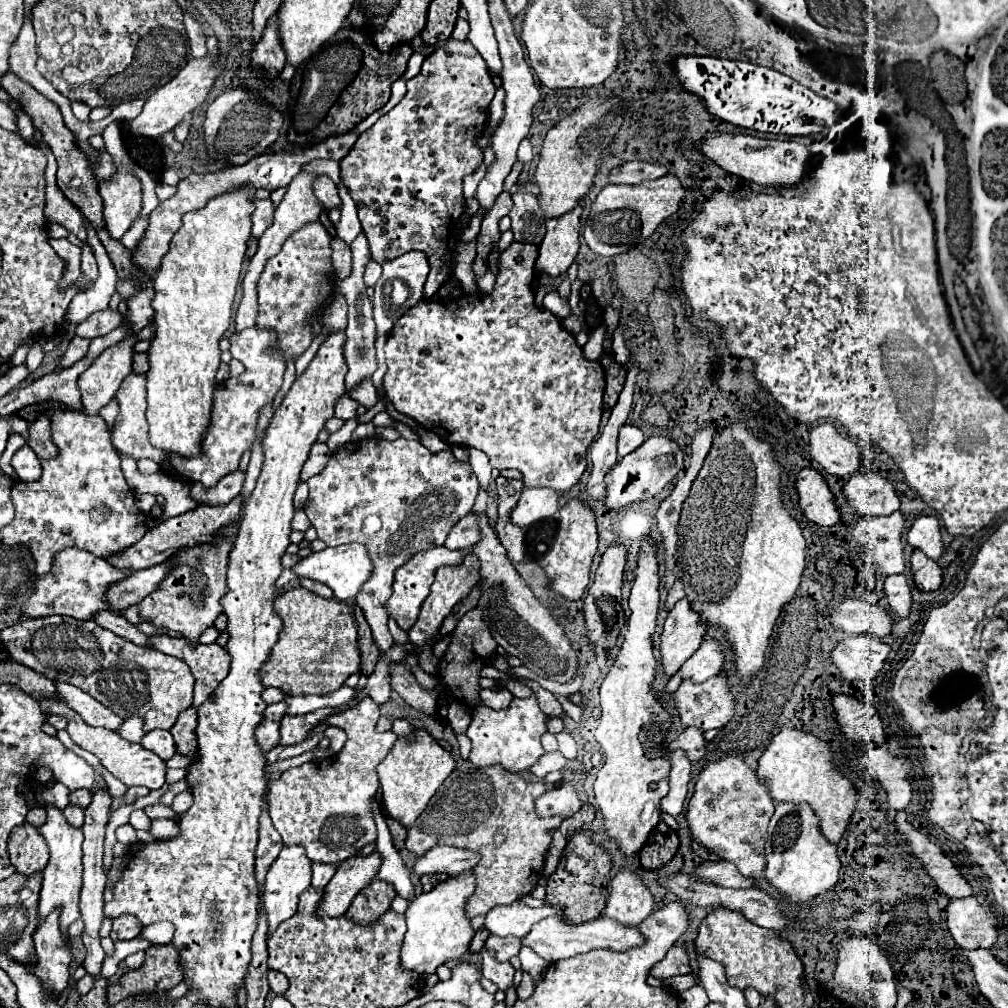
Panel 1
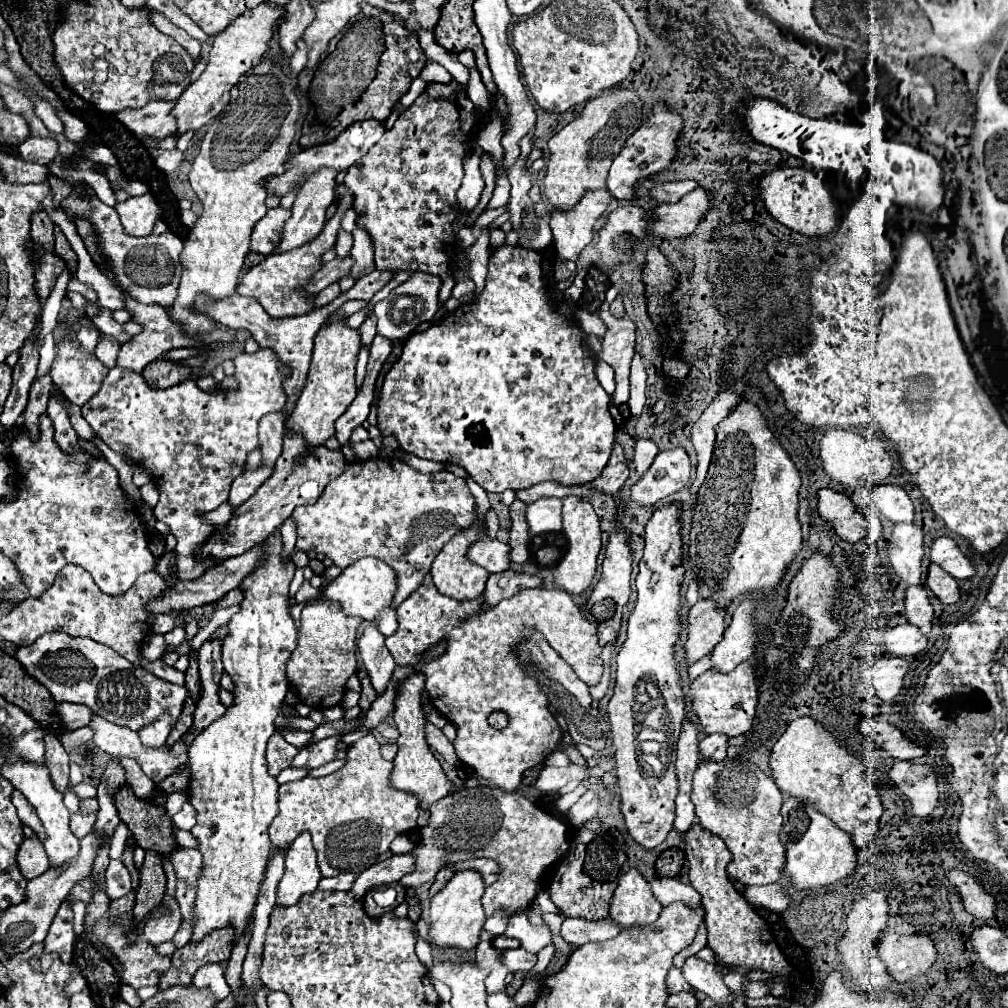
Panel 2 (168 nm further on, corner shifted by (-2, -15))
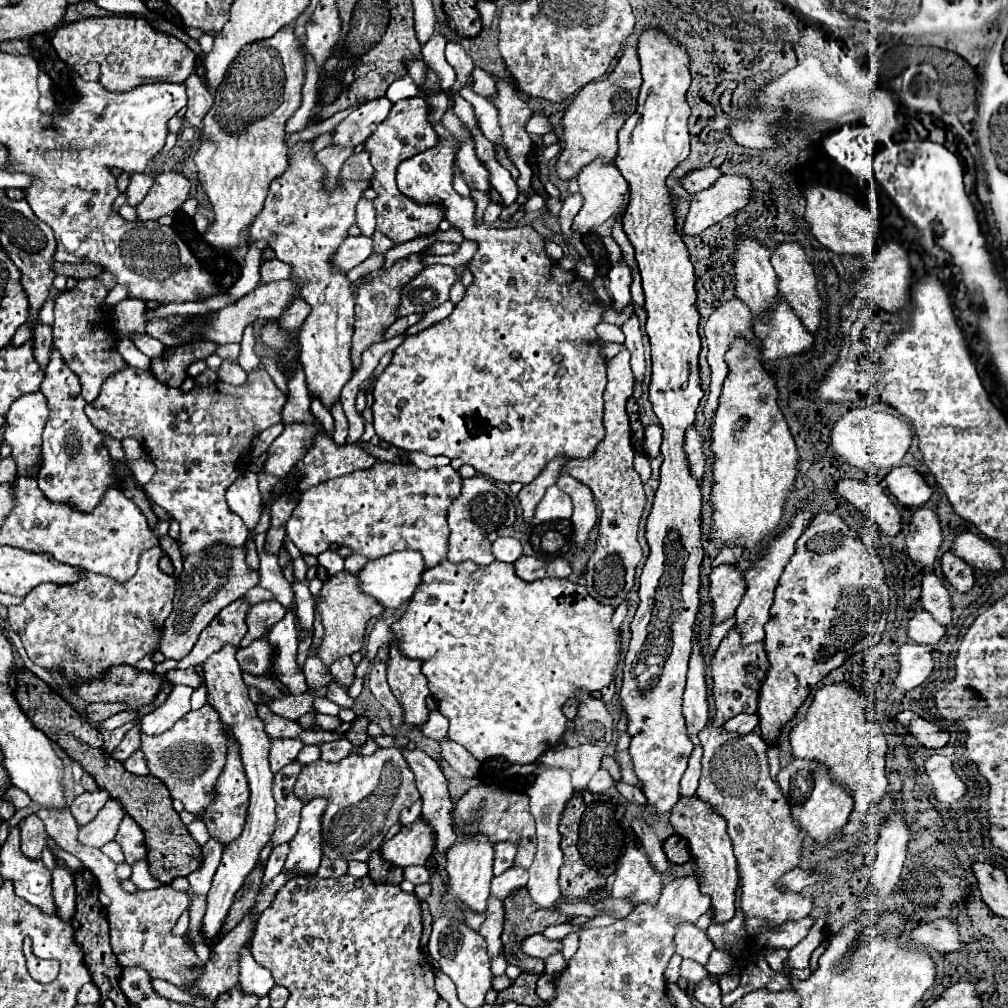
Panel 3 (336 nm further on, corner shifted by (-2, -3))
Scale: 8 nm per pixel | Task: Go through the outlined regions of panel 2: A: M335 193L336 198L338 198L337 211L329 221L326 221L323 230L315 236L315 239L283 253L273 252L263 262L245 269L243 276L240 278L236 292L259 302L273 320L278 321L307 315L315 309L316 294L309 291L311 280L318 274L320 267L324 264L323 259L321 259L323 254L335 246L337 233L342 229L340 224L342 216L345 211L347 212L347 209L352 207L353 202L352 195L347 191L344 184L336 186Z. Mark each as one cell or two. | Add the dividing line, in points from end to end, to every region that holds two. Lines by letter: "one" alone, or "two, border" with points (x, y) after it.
A: one

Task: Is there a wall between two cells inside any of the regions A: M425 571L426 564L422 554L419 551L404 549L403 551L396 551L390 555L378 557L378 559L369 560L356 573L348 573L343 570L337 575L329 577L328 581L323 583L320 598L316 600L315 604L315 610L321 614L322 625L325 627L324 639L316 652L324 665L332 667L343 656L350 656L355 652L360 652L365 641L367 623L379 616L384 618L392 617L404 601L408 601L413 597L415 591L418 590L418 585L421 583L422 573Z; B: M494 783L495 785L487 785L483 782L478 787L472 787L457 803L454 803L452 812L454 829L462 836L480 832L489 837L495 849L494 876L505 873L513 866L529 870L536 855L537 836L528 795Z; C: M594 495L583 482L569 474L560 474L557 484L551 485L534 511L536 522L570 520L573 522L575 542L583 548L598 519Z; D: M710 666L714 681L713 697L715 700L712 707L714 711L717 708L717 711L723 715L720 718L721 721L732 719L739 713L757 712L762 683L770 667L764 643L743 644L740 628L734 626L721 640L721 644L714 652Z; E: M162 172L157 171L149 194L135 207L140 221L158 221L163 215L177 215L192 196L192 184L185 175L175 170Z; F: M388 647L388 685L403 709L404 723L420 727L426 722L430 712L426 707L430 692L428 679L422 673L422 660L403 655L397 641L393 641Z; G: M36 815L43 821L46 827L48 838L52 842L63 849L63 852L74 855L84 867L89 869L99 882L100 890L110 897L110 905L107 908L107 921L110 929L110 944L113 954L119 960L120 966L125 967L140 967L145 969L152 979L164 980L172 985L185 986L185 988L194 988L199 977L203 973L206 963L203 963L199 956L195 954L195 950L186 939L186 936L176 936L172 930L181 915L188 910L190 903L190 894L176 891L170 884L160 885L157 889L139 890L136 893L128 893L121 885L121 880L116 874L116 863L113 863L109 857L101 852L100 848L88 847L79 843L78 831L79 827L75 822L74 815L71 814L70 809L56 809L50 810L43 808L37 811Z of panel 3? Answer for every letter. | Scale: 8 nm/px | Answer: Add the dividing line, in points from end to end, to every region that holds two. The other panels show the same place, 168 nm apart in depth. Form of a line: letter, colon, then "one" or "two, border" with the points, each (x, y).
A: two, border (356, 573), (359, 586), (375, 598), (385, 609), (382, 613), (383, 615)
B: two, border (494, 844), (497, 841), (508, 839), (516, 845), (516, 855), (513, 859), (514, 865)
C: two, border (555, 484), (571, 500), (573, 509), (570, 519)
D: one
E: one
F: one
G: one

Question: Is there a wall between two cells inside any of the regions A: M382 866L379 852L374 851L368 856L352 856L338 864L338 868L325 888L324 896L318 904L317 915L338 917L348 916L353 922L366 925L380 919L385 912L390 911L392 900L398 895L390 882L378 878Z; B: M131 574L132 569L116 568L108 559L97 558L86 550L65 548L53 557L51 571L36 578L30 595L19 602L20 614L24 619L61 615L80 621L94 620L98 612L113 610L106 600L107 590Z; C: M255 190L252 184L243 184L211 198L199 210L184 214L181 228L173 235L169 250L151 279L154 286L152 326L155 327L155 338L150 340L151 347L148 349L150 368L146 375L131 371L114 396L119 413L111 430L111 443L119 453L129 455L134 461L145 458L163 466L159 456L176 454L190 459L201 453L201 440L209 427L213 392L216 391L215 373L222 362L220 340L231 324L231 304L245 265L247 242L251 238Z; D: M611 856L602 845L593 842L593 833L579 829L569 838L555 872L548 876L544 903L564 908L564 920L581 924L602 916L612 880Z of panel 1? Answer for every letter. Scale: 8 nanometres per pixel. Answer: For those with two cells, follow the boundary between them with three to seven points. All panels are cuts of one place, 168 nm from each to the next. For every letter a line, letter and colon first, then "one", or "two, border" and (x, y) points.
A: two, border (377, 877), (350, 902), (344, 915)
B: one
C: two, border (146, 375), (145, 419), (148, 439), (165, 454)
D: one

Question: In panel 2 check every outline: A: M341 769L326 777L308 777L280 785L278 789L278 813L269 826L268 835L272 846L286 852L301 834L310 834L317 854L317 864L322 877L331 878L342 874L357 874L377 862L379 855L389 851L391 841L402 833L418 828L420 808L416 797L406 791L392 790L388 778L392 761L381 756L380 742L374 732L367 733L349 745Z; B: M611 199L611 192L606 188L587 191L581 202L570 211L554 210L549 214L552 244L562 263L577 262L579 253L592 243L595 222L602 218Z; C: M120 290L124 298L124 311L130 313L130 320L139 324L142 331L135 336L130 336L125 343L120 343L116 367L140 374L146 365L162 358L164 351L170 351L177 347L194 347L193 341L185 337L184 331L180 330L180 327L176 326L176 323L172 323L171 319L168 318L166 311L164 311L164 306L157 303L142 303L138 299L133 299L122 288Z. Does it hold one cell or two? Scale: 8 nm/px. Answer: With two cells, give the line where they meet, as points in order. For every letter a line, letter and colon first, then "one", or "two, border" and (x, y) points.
A: one
B: one
C: one

